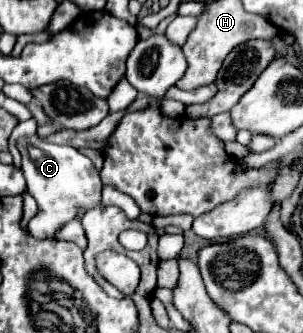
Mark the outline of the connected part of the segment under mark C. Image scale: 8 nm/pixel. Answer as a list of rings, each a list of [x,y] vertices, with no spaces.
[[[38,134],[28,138],[20,138],[16,148],[22,154],[22,166],[28,192],[40,206],[40,212],[30,220],[28,228],[34,238],[52,238],[66,222],[74,220],[78,210],[90,210],[100,204],[102,180],[90,158],[86,158],[80,150],[72,146],[50,144]]]

